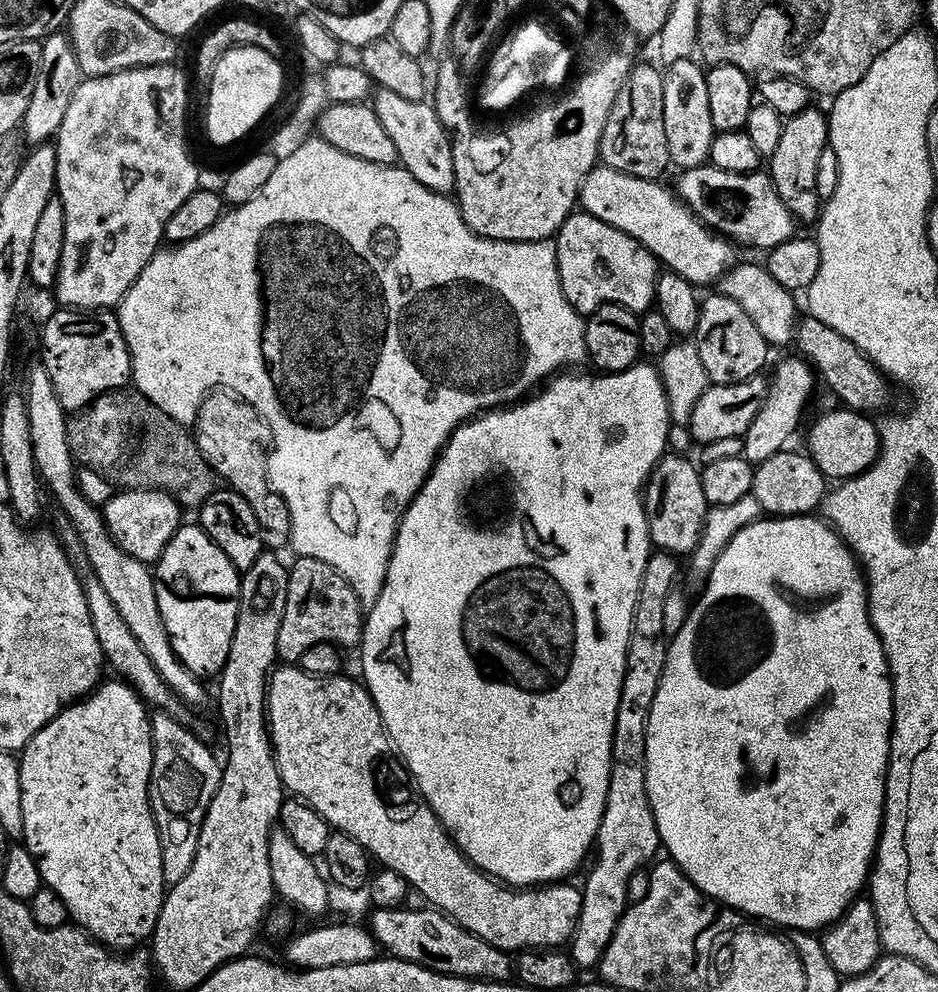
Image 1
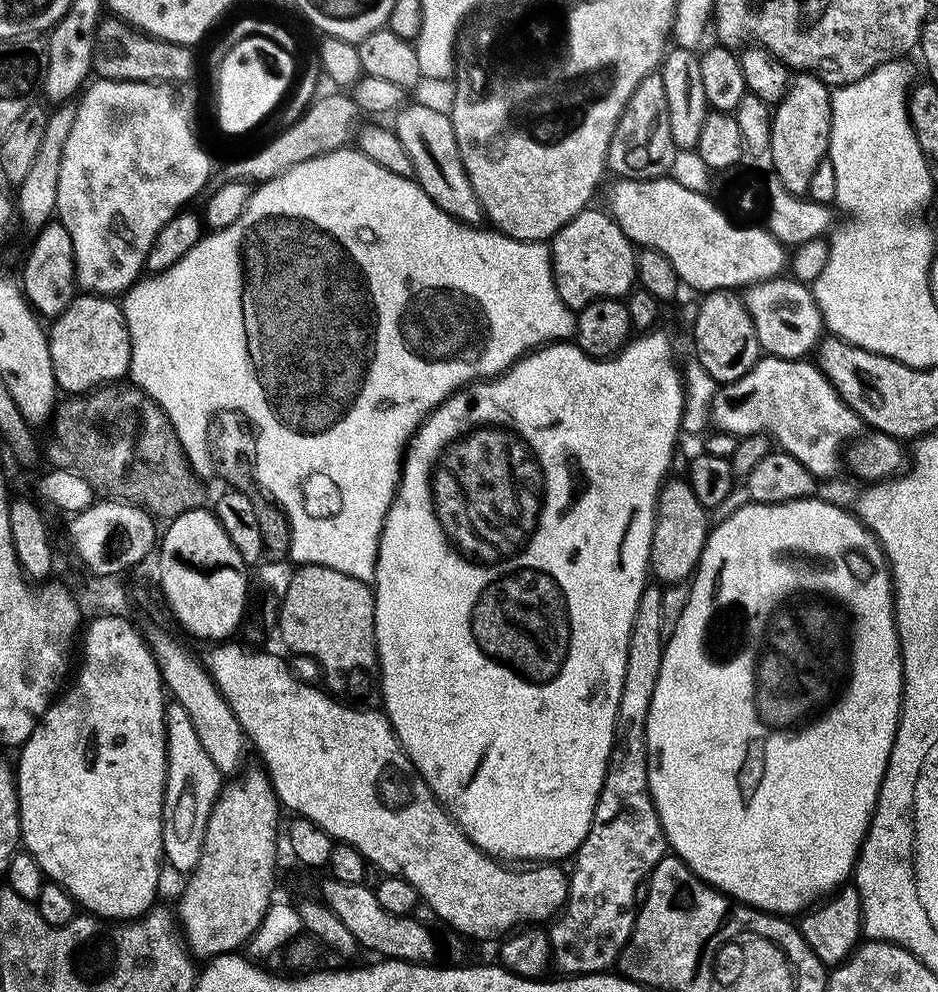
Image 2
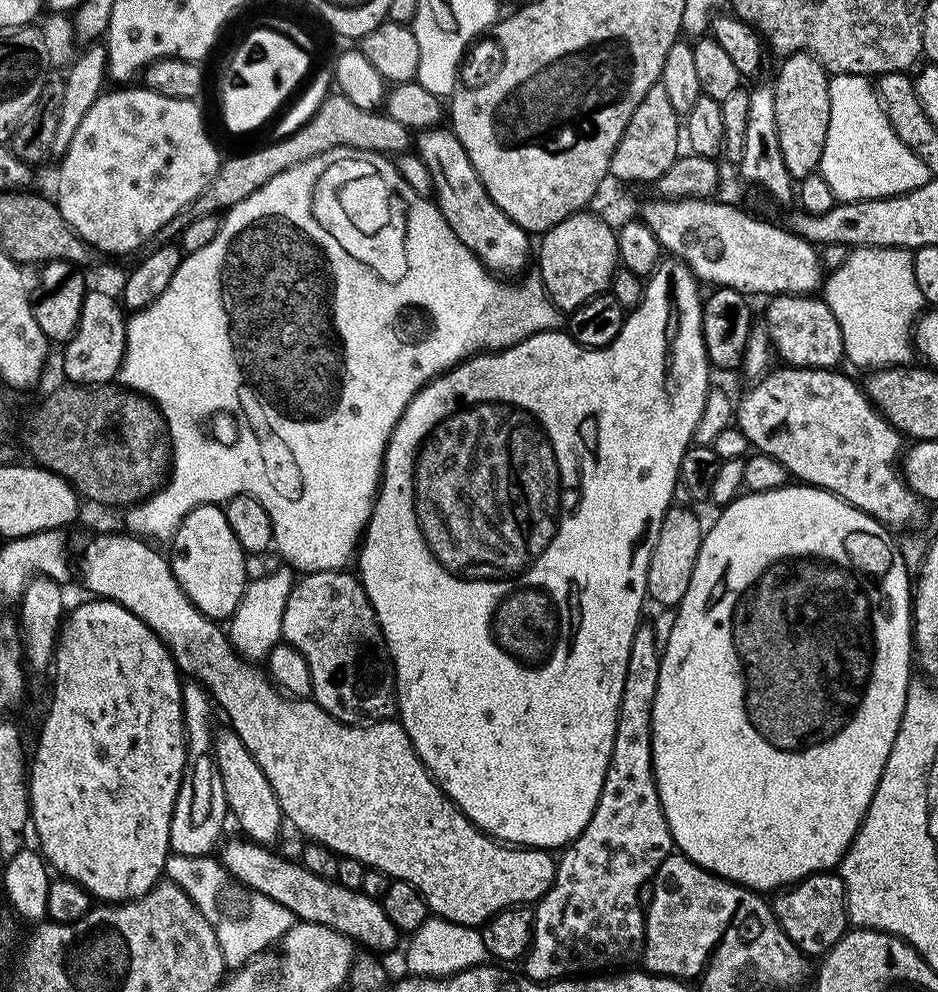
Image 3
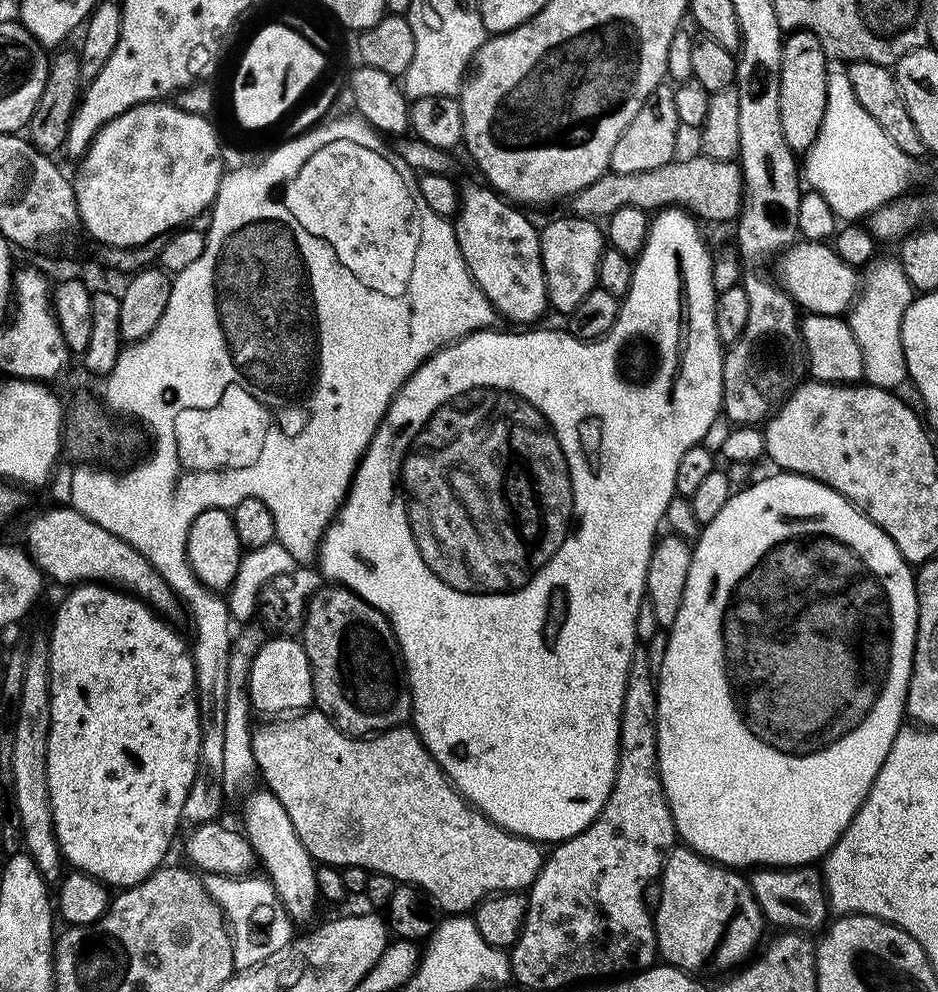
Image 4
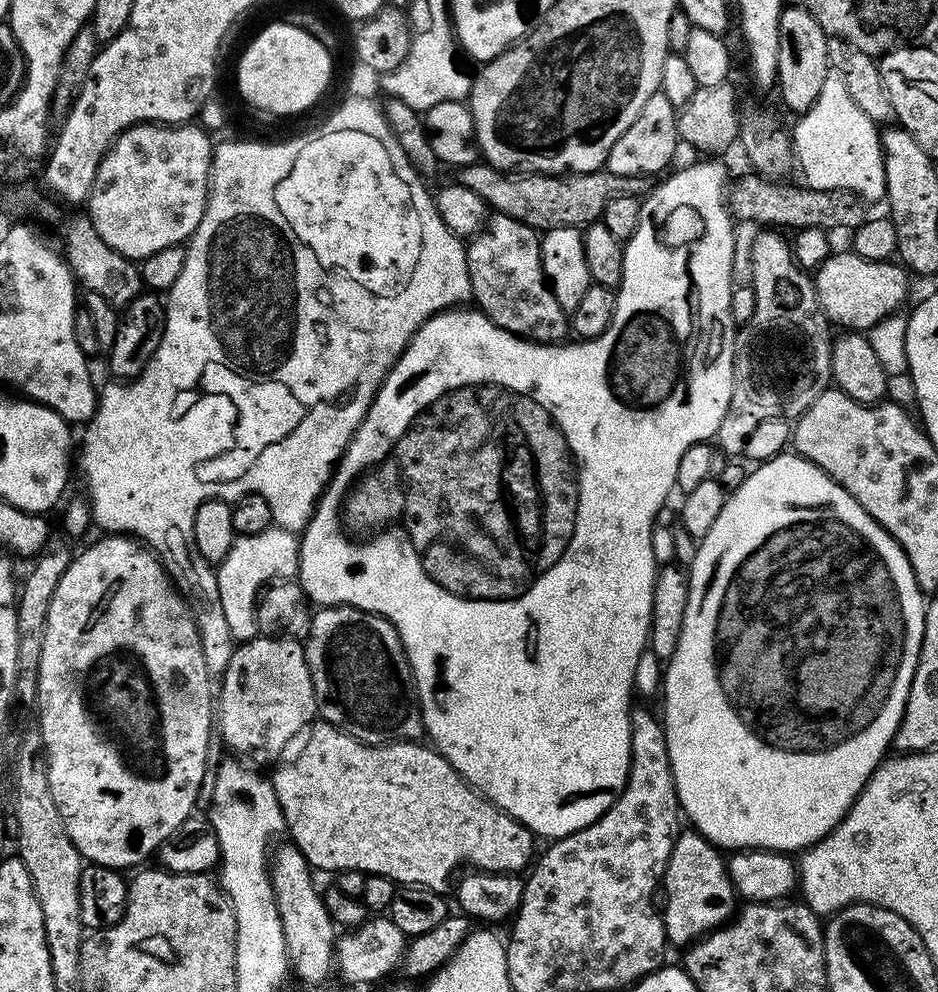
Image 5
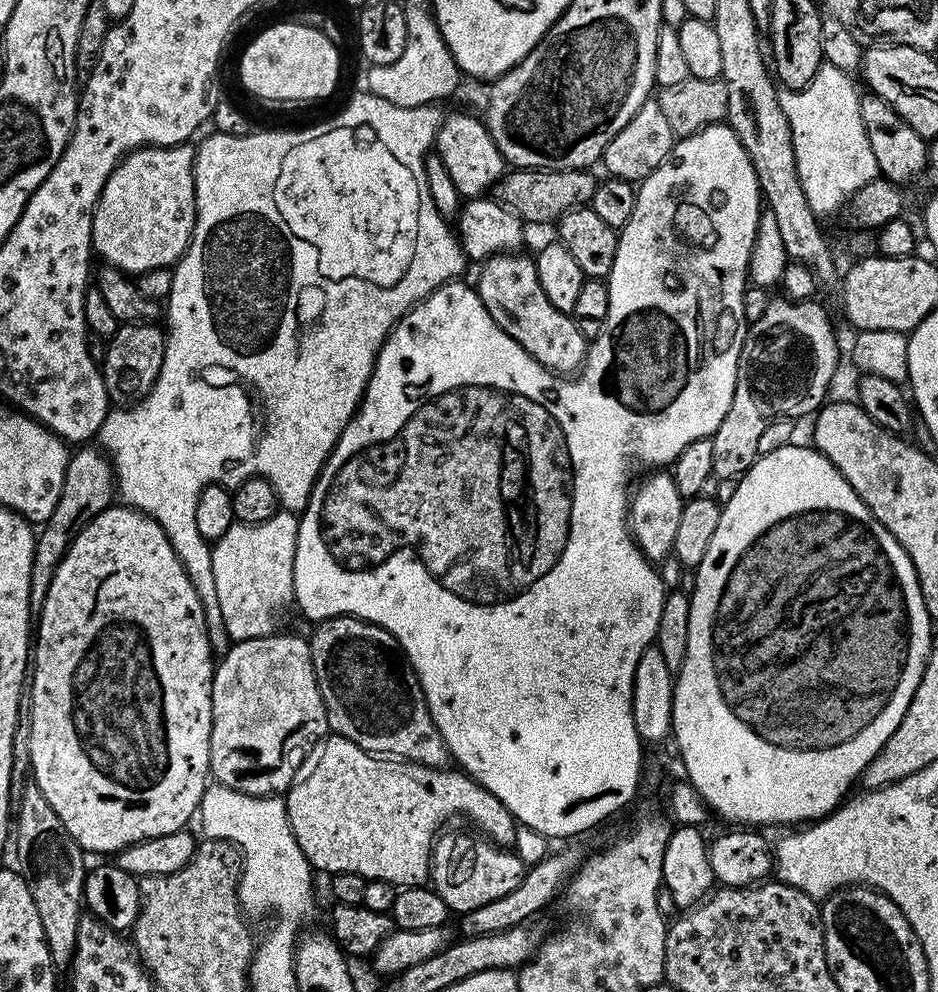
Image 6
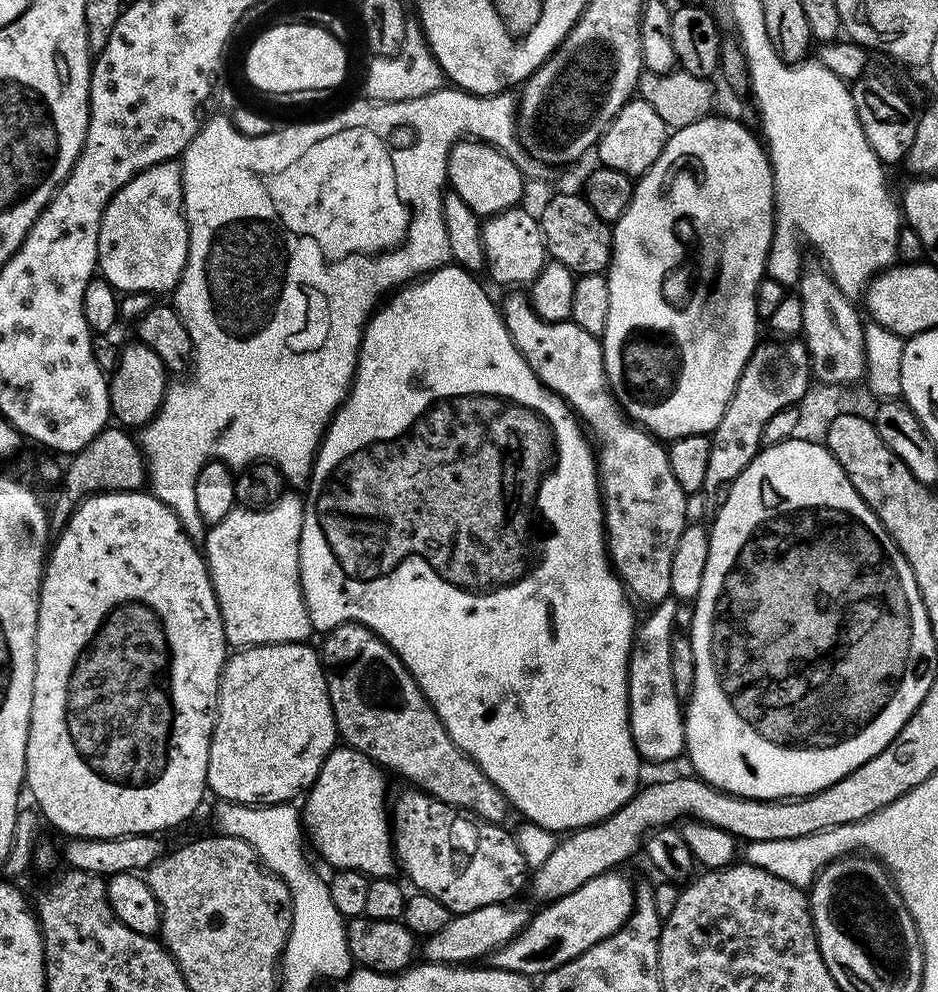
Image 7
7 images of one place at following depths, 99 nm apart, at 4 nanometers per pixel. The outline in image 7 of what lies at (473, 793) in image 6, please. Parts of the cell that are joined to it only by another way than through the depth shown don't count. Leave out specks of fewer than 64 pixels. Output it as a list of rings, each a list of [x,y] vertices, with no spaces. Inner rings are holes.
[[[337,746],[322,762],[316,781],[307,789],[303,797],[304,804],[302,803],[302,827],[310,844],[312,840],[313,846],[320,851],[321,858],[332,864],[333,869],[358,870],[369,878],[392,878],[397,875],[398,861],[394,851],[394,836],[390,831],[388,784],[384,781],[384,776],[386,777],[385,769],[379,767],[369,756],[362,755],[357,748]]]

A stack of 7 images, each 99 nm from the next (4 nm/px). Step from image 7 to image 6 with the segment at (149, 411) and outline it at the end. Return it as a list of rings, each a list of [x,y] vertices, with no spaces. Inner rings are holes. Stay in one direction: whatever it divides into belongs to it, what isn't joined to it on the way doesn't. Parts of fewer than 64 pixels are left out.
[[[120,324],[107,341],[102,371],[109,401],[116,406],[131,406],[150,394],[164,361],[166,332],[156,324]]]

